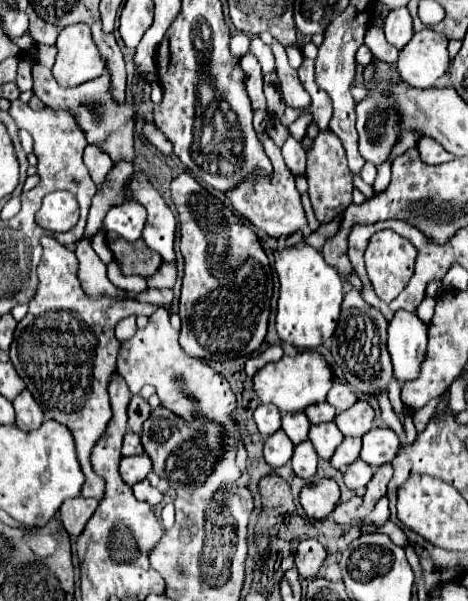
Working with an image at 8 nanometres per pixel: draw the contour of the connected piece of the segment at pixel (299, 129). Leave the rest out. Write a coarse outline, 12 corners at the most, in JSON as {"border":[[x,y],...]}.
{"border":[[303,113],[289,133],[295,141],[303,141],[307,135],[307,127],[313,121],[309,113]]}

